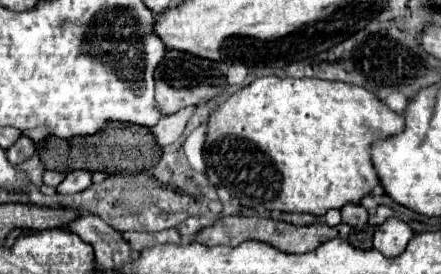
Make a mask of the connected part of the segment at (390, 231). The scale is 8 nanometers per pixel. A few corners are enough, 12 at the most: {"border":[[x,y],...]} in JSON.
{"border":[[388,218],[374,232],[374,248],[394,258],[406,250],[414,232]]}

